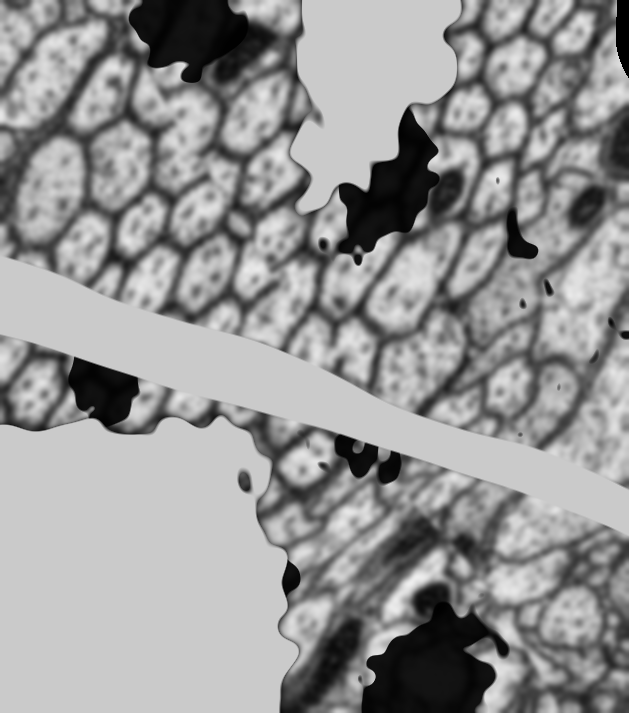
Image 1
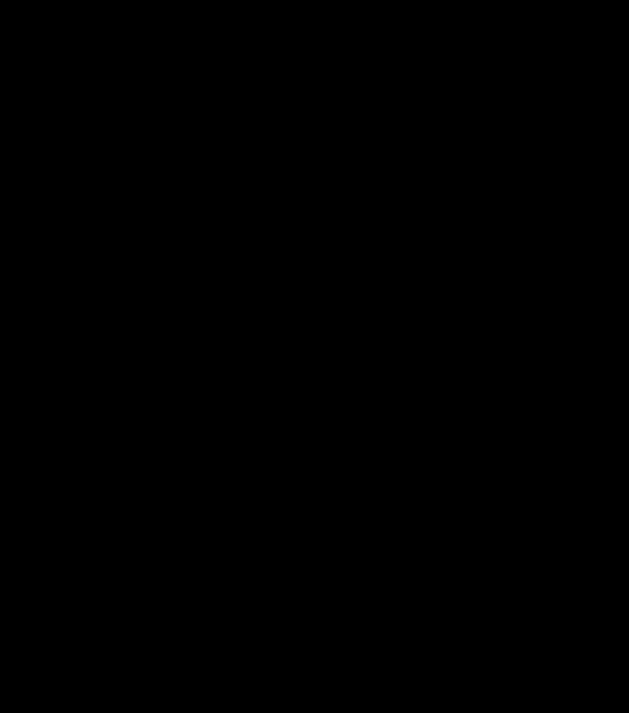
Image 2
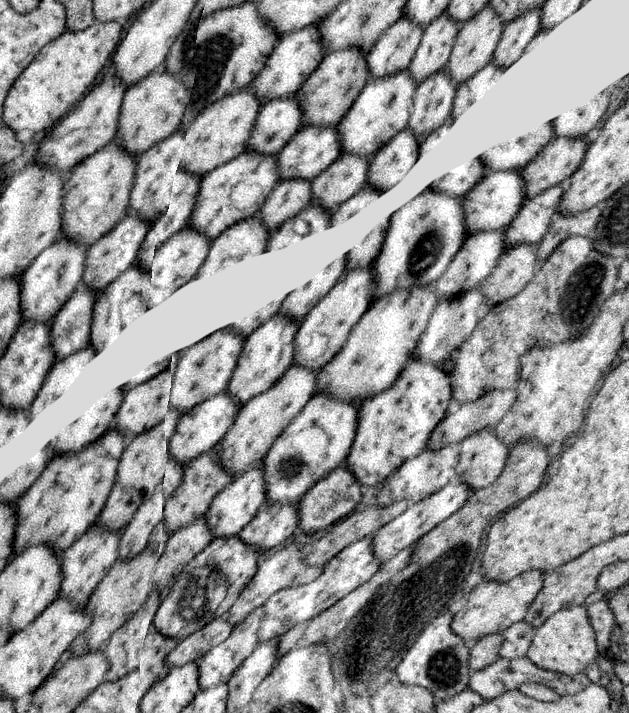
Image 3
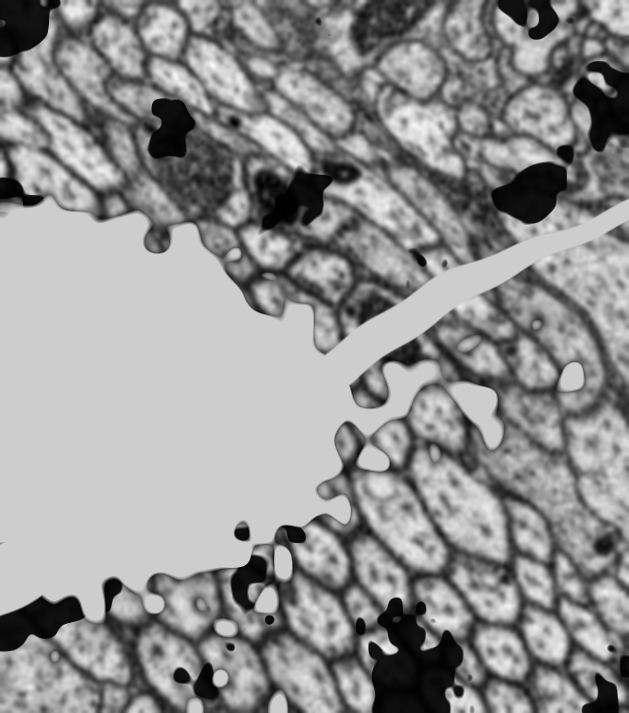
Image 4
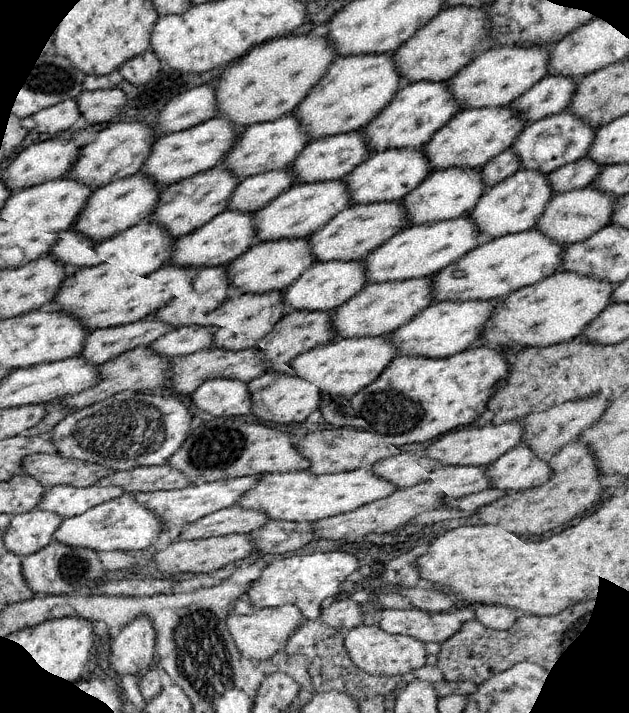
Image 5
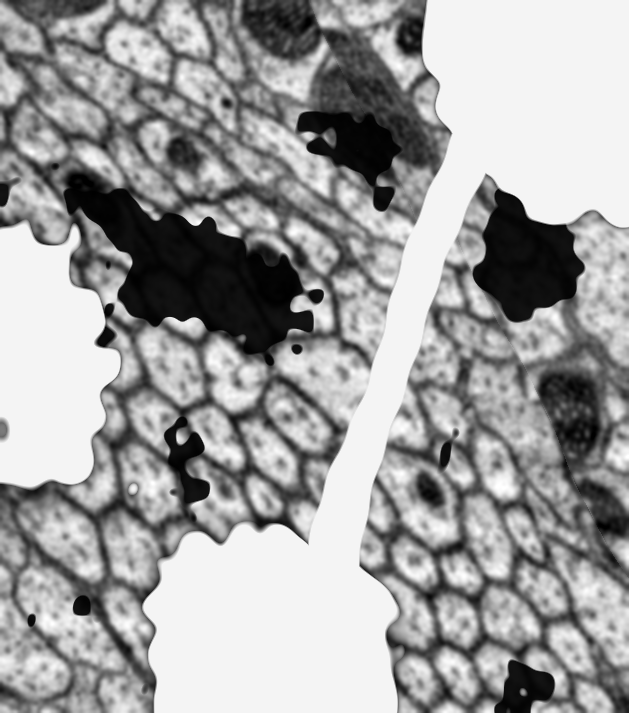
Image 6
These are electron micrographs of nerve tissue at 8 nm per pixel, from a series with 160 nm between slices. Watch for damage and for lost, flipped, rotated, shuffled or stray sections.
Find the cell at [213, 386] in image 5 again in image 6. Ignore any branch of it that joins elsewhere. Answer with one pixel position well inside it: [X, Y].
[246, 208]

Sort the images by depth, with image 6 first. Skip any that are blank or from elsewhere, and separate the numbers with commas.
6, 3, 1, 4, 5

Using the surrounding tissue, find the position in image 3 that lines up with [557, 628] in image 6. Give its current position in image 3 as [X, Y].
[549, 152]

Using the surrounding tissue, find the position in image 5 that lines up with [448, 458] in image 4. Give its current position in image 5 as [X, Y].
[480, 354]

